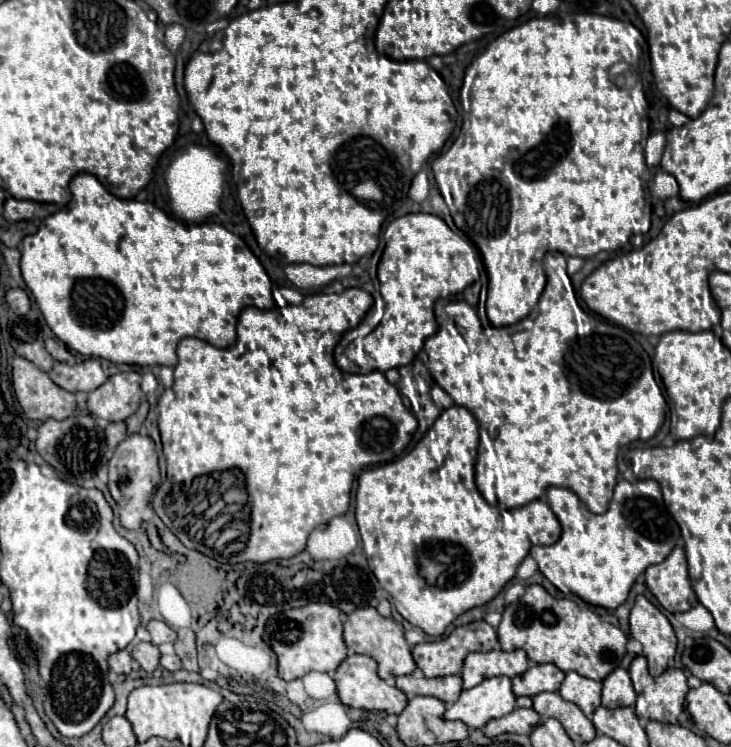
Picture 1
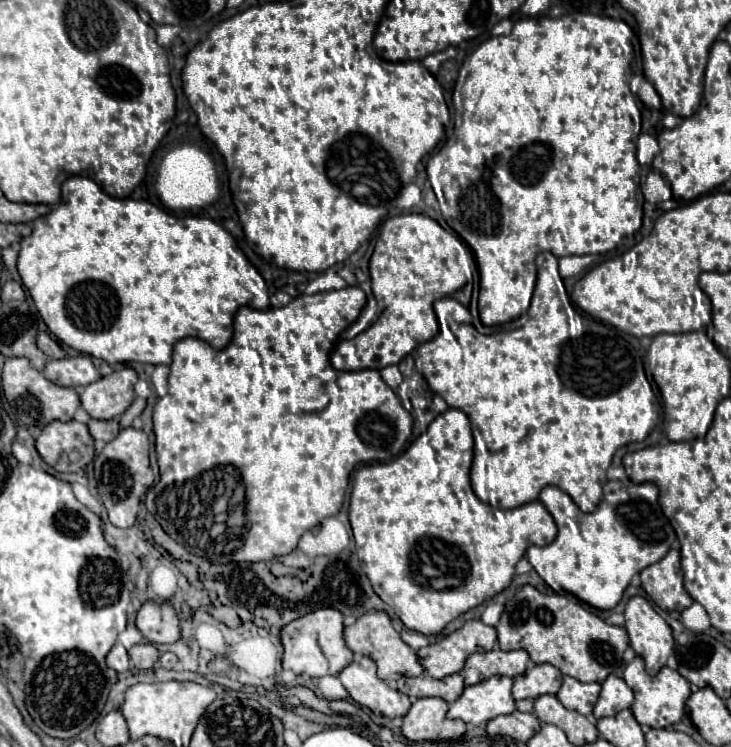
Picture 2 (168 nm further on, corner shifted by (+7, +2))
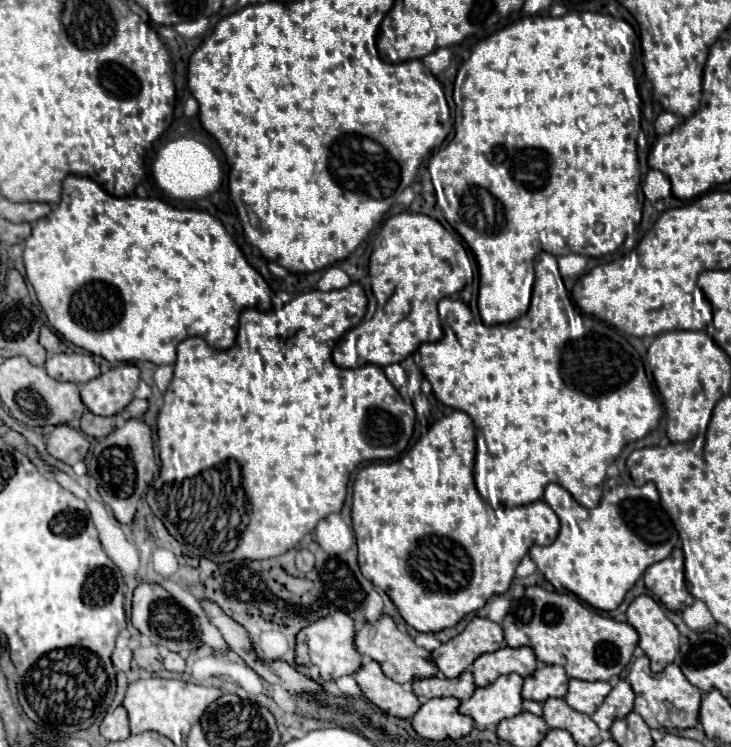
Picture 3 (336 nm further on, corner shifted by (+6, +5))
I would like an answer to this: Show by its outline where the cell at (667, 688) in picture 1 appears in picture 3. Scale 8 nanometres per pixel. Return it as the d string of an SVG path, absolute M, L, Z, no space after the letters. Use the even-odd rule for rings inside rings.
M642 655L638 657L630 671L628 671L628 683L632 685L634 693L636 693L636 701L634 701L634 711L638 715L642 715L642 719L646 721L646 725L650 729L686 729L686 727L694 727L698 723L698 707L700 707L700 689L694 687L680 671L680 667L676 667L676 663L670 663L664 671L654 673L650 671L648 665L648 657Z

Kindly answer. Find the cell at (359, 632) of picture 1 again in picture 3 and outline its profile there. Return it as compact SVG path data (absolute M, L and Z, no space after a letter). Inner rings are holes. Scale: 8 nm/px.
M382 615L380 619L376 619L372 623L366 621L364 627L356 631L354 645L360 651L360 655L368 655L374 661L378 661L384 675L394 679L396 683L410 683L410 681L416 681L416 679L438 675L438 667L432 663L430 653L426 649L418 647L410 635L402 633L396 627L396 623L392 621L390 615Z

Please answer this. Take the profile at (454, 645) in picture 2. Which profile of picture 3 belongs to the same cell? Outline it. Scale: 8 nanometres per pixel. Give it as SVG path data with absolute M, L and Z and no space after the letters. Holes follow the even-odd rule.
M474 617L460 635L442 643L430 657L444 677L454 679L466 671L478 655L498 651L500 647L504 647L502 627L486 617Z

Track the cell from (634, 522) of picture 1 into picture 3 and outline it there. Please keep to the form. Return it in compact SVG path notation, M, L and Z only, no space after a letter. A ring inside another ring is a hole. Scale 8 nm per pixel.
M608 479L606 485L598 507L586 509L564 487L550 483L544 491L544 501L560 517L562 527L552 545L532 545L530 557L540 573L548 571L564 589L594 609L614 611L646 567L670 555L678 533L660 507L660 495L654 483L636 487L628 481L616 483L616 479Z

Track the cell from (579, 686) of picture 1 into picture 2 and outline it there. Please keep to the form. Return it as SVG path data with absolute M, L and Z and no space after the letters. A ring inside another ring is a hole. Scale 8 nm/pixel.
M565 676L557 698L569 710L575 710L583 716L589 716L593 712L595 702L597 702L599 690L601 690L601 684L585 684L585 682L579 682L571 676Z

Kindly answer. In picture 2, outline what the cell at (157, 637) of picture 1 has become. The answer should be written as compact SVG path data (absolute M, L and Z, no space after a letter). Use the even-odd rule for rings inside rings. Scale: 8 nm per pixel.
M169 600L145 602L137 612L135 624L151 644L173 644L181 638L179 616Z

